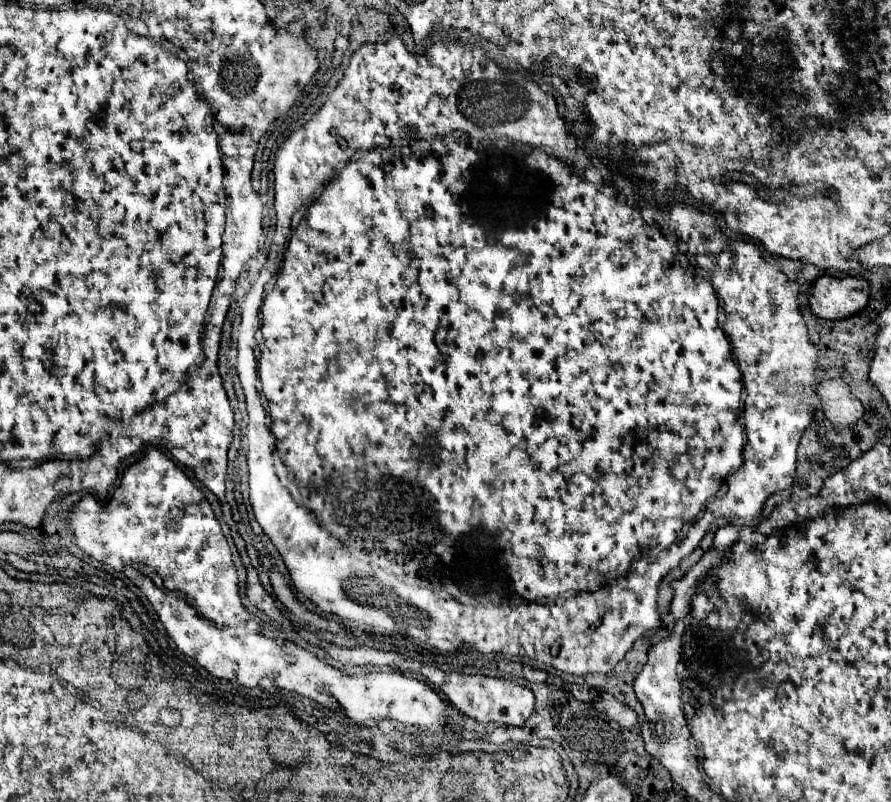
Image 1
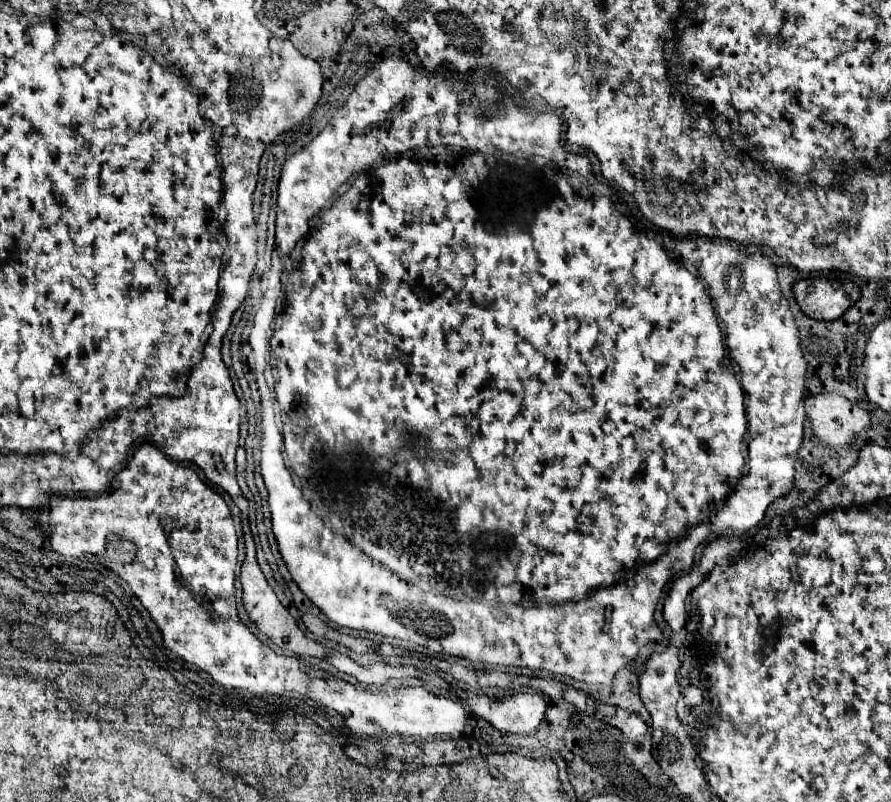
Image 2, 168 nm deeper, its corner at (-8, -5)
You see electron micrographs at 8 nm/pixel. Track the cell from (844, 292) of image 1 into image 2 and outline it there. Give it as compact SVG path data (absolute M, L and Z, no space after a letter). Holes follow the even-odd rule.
M812 277L794 285L794 297L804 315L822 321L834 321L862 297L862 291L852 281Z

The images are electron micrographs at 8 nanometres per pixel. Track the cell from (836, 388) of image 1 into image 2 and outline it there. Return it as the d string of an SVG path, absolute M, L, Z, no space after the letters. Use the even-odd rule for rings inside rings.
M820 393L806 399L806 413L812 421L812 429L820 441L830 447L852 443L866 427L870 427L870 415L858 405L850 403L840 393Z

